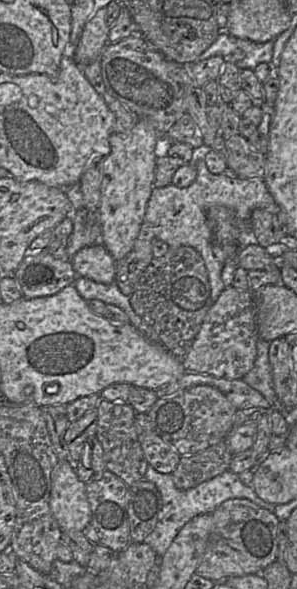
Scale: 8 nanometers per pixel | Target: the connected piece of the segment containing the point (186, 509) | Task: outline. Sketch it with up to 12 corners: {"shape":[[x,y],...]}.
{"shape":[[150,464],[162,508],[143,541],[159,558],[188,521],[246,498],[272,513],[239,474],[225,471],[181,490]]}

